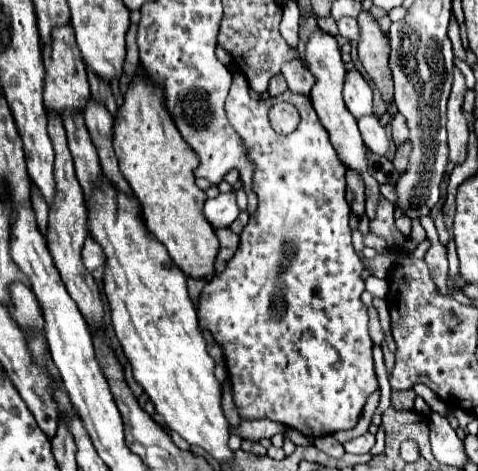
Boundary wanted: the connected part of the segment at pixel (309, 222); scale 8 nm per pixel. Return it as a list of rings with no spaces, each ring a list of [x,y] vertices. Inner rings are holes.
[[[236,73],[226,99],[226,111],[254,163],[252,191],[258,195],[258,209],[250,215],[234,257],[226,261],[224,271],[206,283],[198,297],[200,331],[210,331],[222,347],[240,419],[254,421],[266,417],[312,439],[352,429],[366,399],[378,391],[378,381],[372,361],[372,339],[368,335],[368,313],[360,301],[364,291],[360,273],[364,265],[350,241],[350,205],[344,197],[346,169],[340,165],[308,95],[286,91],[278,97],[252,99],[246,77]],[[280,101],[292,103],[302,117],[296,133],[286,137],[278,135],[268,123],[270,107]]]

